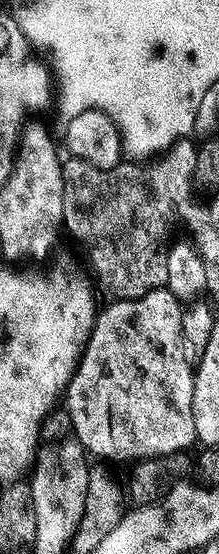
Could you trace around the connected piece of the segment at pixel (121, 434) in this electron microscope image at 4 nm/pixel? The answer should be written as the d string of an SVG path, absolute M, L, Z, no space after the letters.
M167 287L154 288L152 292L139 297L136 300L116 300L107 304L108 308L98 313L91 336L87 339L87 347L83 349L83 355L79 357L79 364L71 375L71 381L67 383L65 404L67 400L67 416L71 419L71 428L74 439L78 440L81 447L92 457L100 456L103 460L135 460L143 462L148 458L171 458L176 454L183 454L190 444L196 443L195 415L193 414L193 390L195 389L195 374L193 364L187 361L189 352L185 347L183 338L184 305Z

